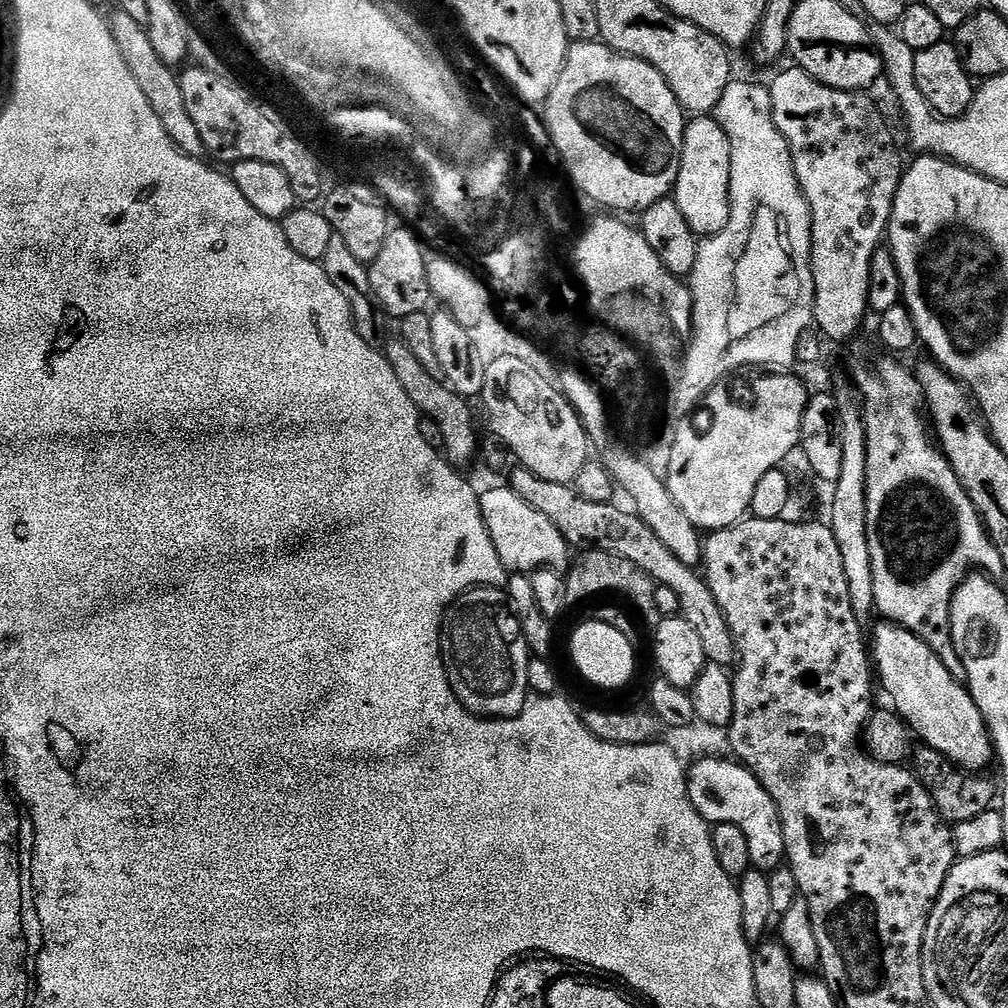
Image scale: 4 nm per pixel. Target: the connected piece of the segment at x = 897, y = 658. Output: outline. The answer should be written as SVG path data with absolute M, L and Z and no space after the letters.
M878 624L875 625L876 633L870 636L870 648L874 653L878 684L892 695L891 707L919 739L920 736L924 739L921 741L927 747L938 750L959 768L973 774L987 769L984 767L994 760L992 737L967 687L952 677L938 654L934 654L922 638L899 624Z

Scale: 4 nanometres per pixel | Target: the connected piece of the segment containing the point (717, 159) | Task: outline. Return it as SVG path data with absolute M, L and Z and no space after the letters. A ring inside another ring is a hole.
M693 115L684 125L674 199L682 218L690 222L690 230L698 238L717 236L726 230L726 222L730 222L730 138L711 115Z

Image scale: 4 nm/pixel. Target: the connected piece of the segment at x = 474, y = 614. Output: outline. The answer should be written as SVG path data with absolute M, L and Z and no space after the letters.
M481 586L463 592L444 613L440 642L452 688L469 712L507 718L524 709L530 699L530 653L520 619L512 613L503 587Z

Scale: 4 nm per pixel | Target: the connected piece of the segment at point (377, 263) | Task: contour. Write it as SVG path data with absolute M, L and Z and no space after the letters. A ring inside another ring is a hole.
M393 227L386 242L382 242L382 250L378 250L376 257L370 262L368 270L370 286L381 309L389 317L403 318L410 314L418 314L429 307L428 303L433 303L430 282L426 278L428 256L423 246L425 247L421 237L411 227Z

